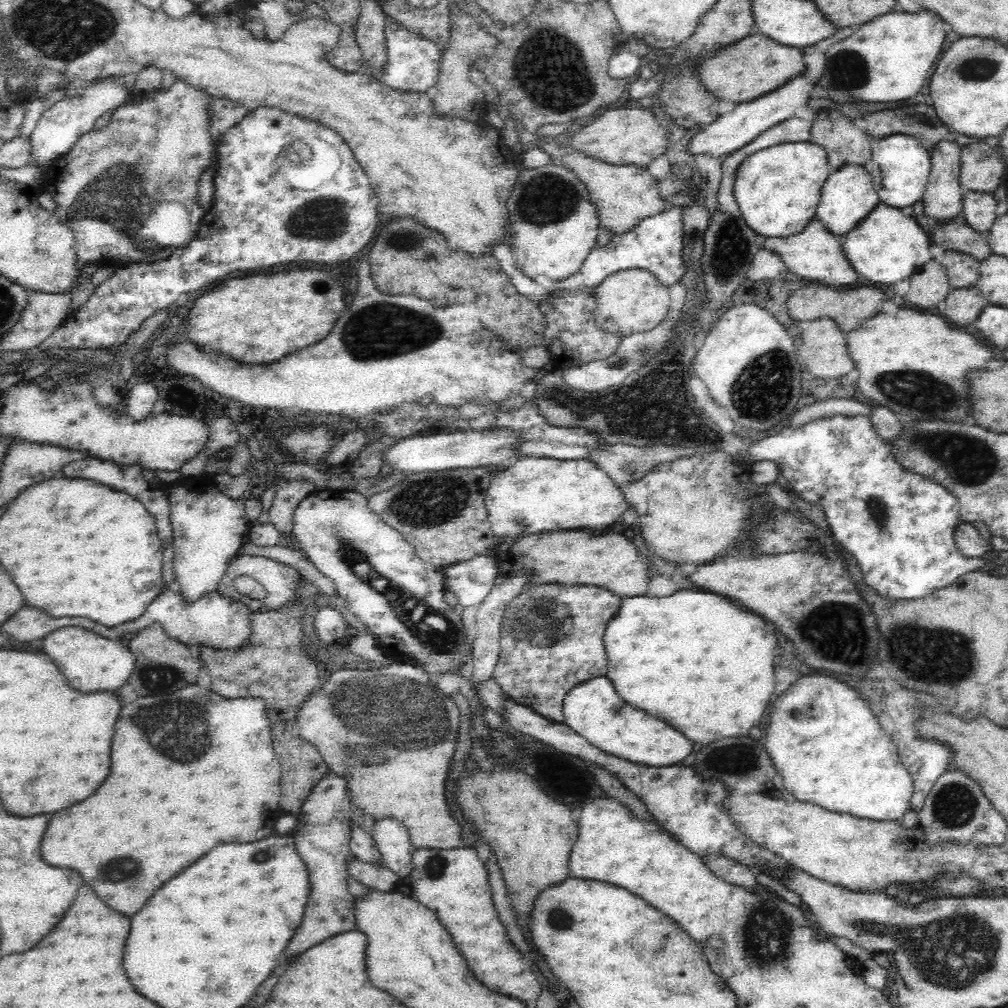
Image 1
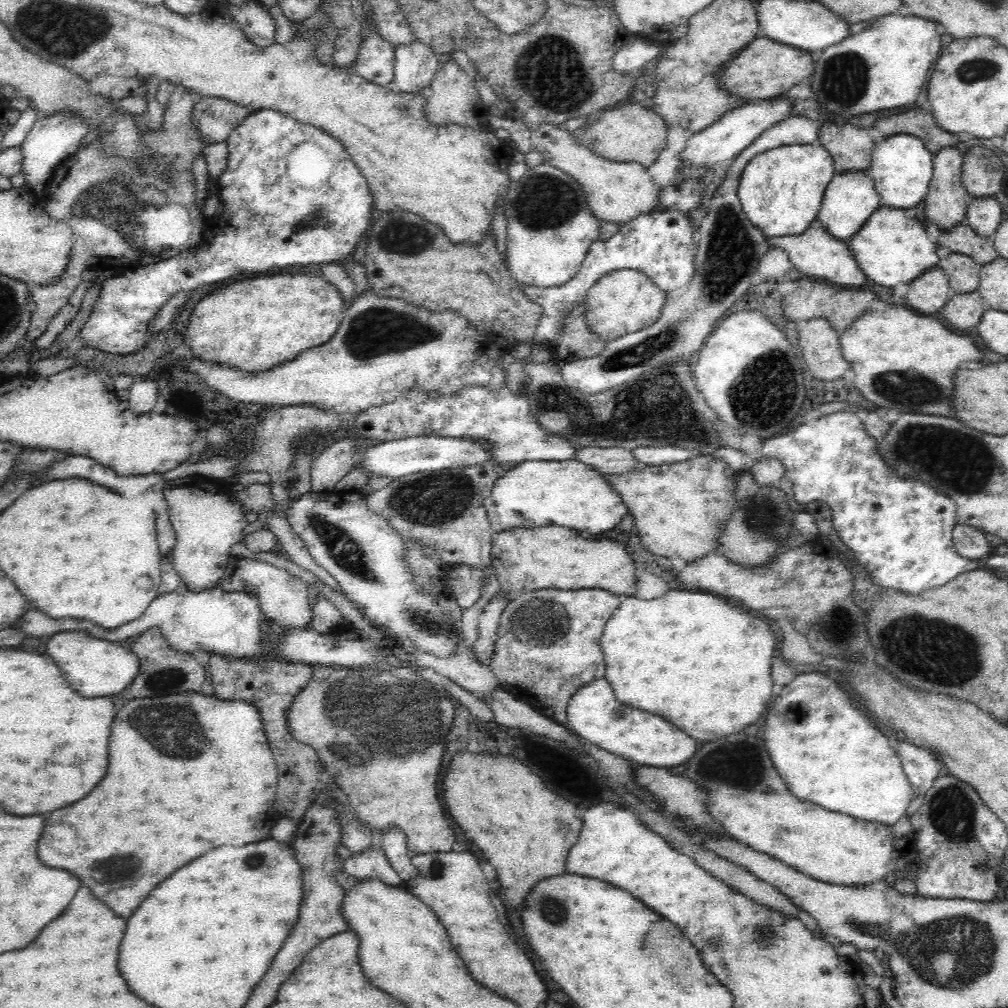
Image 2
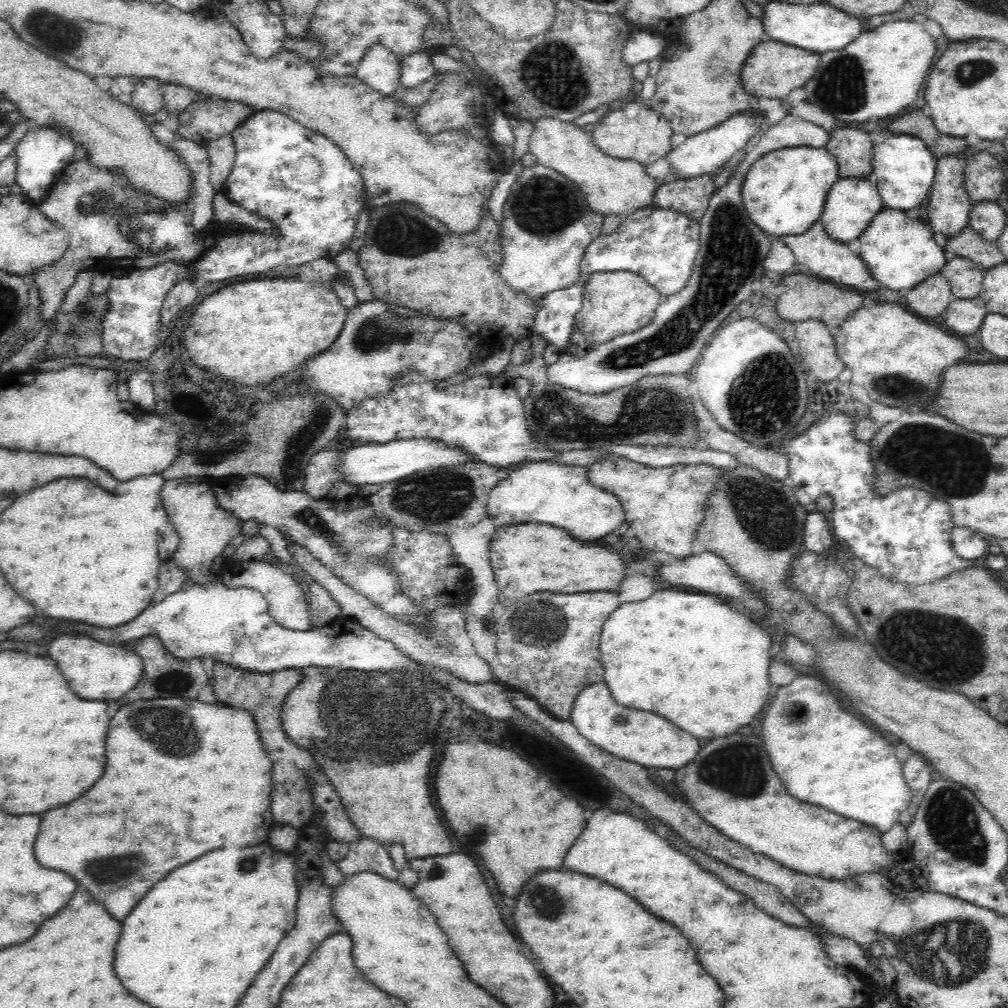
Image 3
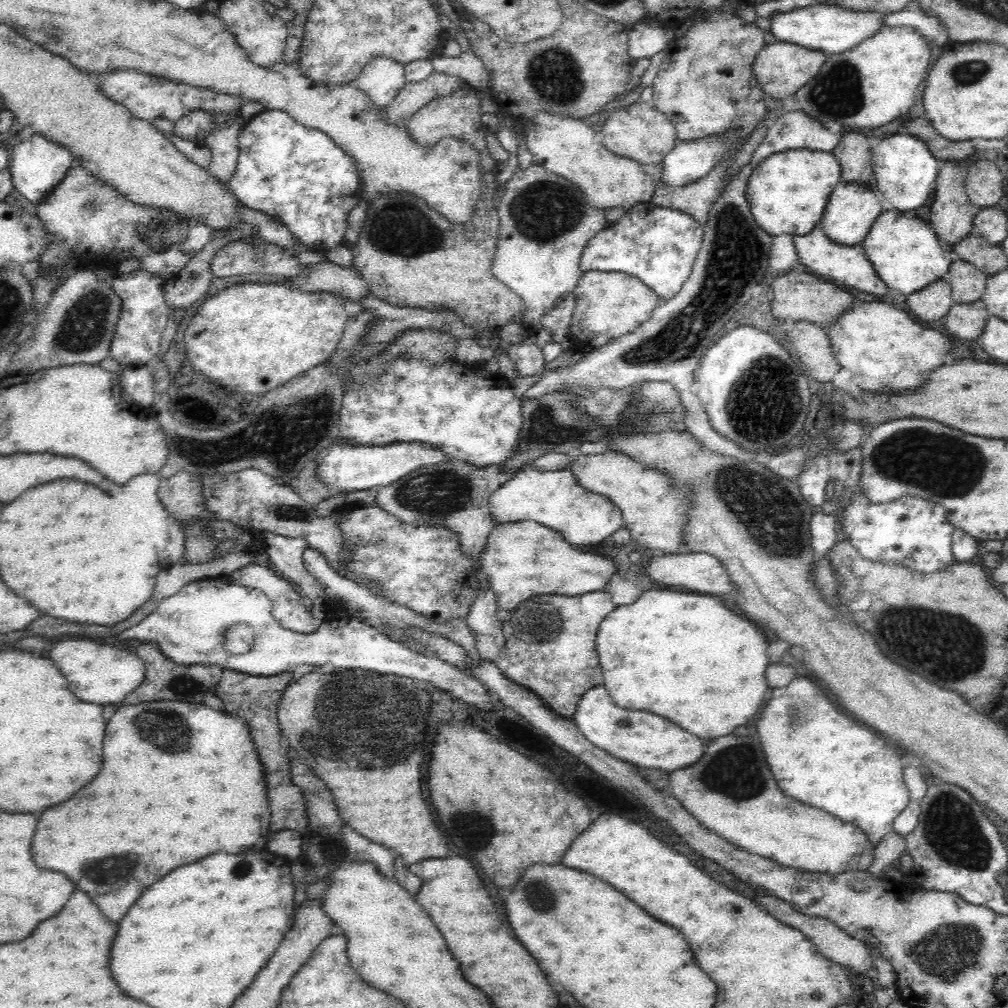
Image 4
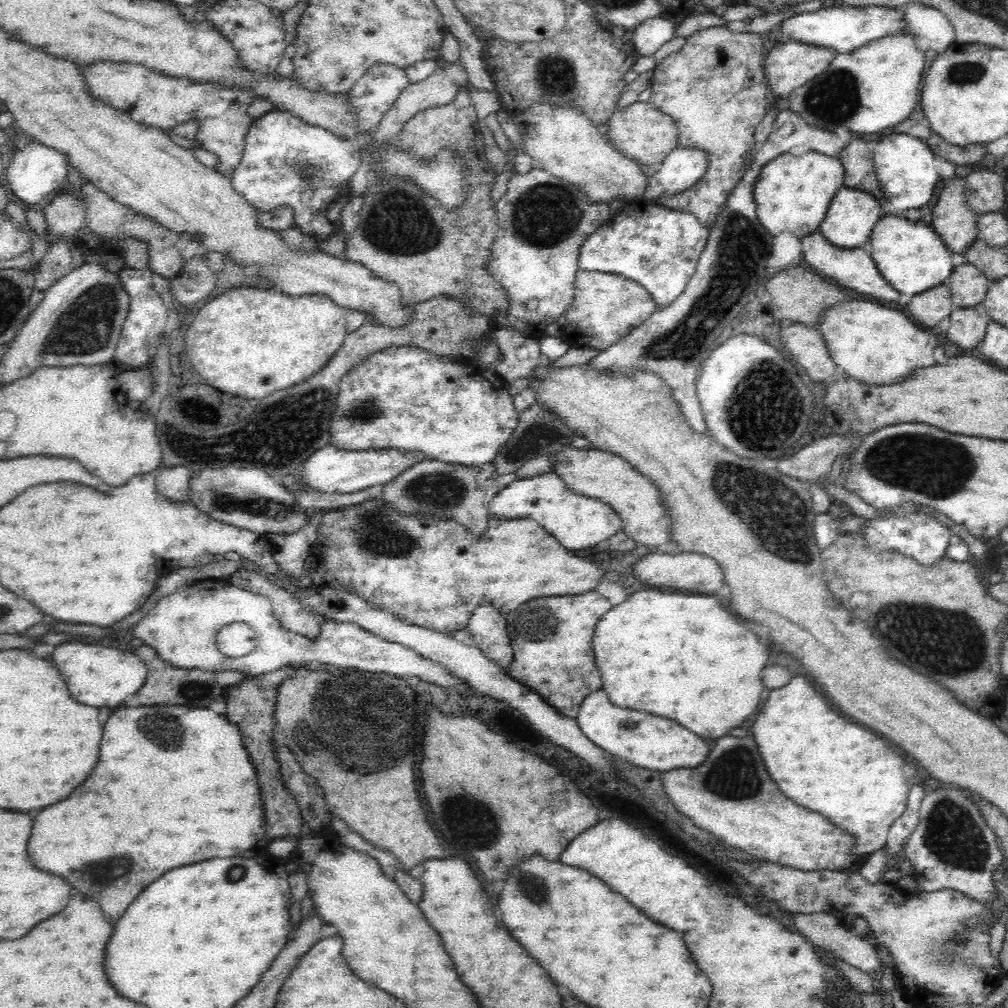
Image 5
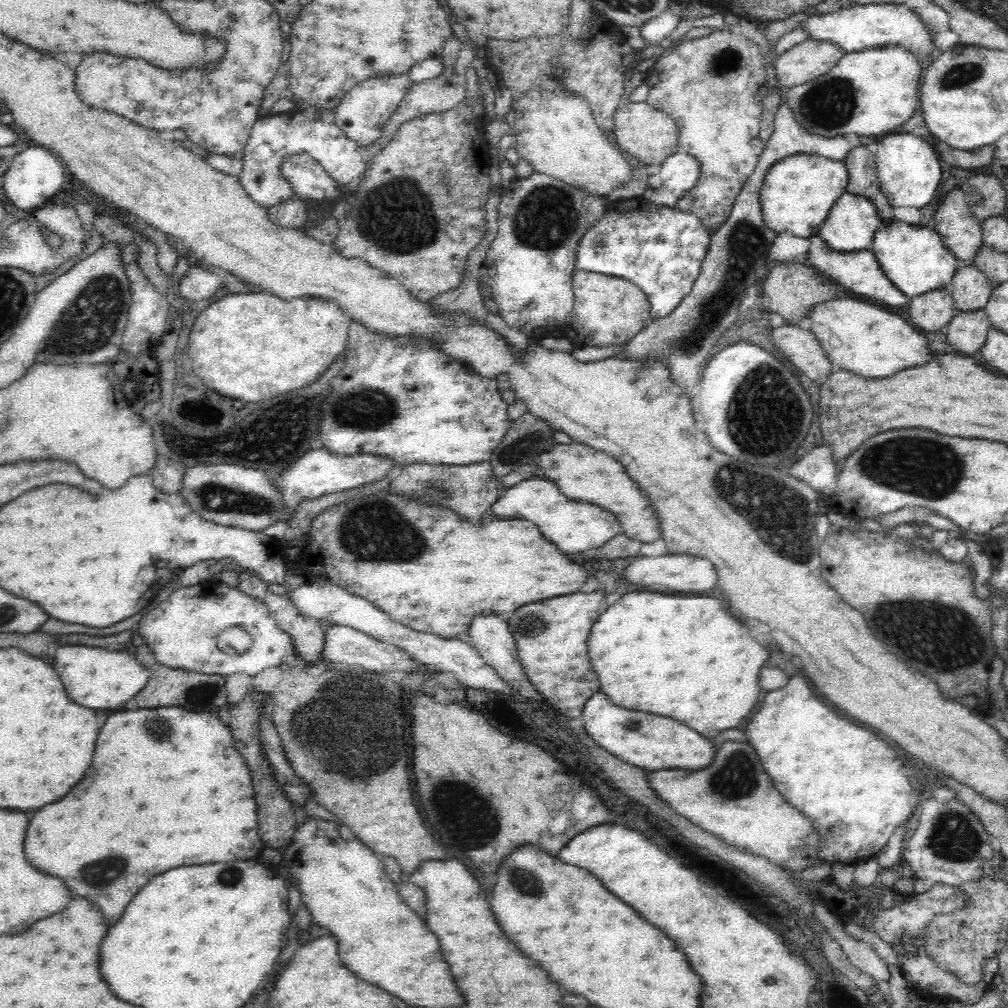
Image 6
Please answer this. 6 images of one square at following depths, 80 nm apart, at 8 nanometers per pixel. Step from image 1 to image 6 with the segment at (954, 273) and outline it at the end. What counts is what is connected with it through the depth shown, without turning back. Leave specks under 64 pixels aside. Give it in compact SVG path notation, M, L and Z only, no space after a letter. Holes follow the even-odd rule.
M973 265L958 268L949 287L956 312L982 310L992 289L985 275Z

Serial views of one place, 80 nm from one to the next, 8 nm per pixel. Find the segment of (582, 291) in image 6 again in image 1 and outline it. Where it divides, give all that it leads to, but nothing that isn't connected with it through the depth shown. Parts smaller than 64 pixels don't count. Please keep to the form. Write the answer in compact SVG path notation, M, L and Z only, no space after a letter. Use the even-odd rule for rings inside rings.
M630 269L615 272L593 288L594 324L602 332L620 338L650 330L666 318L670 304L668 289L645 270Z

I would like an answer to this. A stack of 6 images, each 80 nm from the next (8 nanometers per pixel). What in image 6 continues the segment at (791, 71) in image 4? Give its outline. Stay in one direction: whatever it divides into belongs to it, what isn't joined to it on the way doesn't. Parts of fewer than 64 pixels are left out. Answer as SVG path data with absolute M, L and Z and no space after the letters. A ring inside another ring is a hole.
M812 38L804 40L773 62L776 87L792 88L812 81L832 70L844 55L844 49L832 41Z

